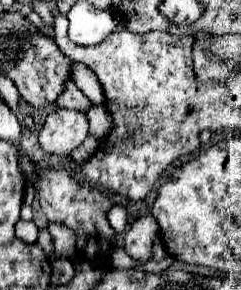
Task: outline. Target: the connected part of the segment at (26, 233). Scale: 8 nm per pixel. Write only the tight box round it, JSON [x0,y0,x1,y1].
[16,220,38,244]

